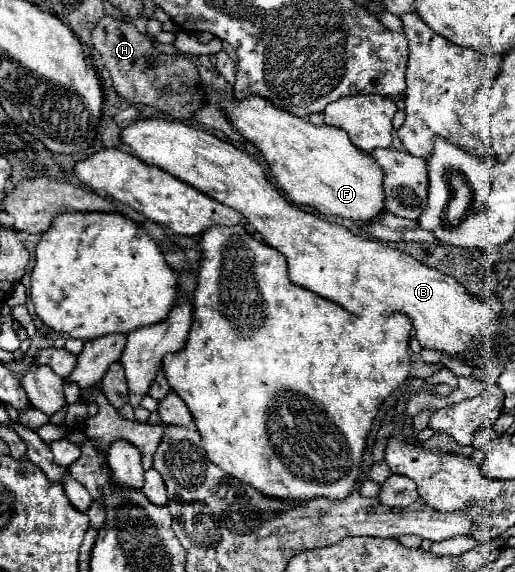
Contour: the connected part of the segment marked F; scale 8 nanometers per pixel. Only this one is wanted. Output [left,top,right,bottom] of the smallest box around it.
[220,96,386,226]

